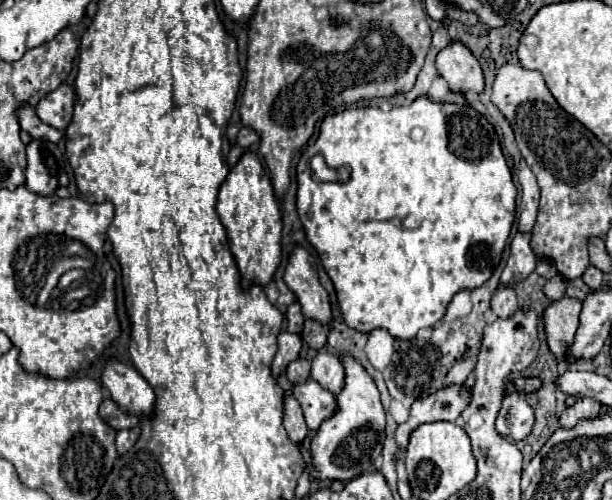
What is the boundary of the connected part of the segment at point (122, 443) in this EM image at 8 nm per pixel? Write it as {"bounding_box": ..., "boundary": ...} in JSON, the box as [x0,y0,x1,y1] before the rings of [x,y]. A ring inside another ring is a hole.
{"bounding_box":[115,427,139,455],"boundary":[[[135,427],[135,429],[123,429],[123,431],[119,431],[117,433],[117,441],[115,441],[115,445],[117,445],[117,451],[123,455],[123,453],[127,453],[133,445],[135,445],[135,441],[137,441],[137,437],[139,437],[139,427]]]}

